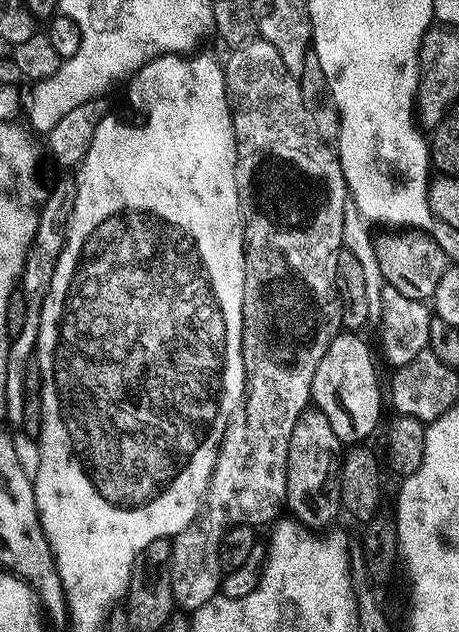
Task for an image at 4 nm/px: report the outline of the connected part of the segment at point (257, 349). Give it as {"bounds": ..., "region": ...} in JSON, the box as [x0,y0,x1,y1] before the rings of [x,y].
{"bounds":[171,37,350,612],"region":[[[254,37],[239,47],[228,52],[229,60],[224,60],[225,68],[225,96],[229,102],[229,112],[233,118],[235,141],[237,142],[237,192],[241,202],[241,233],[245,236],[245,276],[243,277],[243,333],[241,334],[241,348],[243,349],[243,365],[245,366],[245,397],[239,408],[239,414],[230,422],[229,428],[221,439],[221,448],[217,451],[217,460],[209,488],[205,494],[205,505],[201,512],[178,535],[172,536],[171,542],[171,589],[173,590],[174,604],[182,612],[198,611],[207,601],[218,595],[221,589],[223,568],[221,566],[221,538],[225,530],[236,523],[257,525],[257,522],[272,524],[282,514],[285,507],[287,493],[287,445],[291,445],[291,429],[295,429],[295,421],[301,416],[311,403],[311,381],[315,377],[315,369],[319,361],[323,361],[323,353],[327,353],[327,345],[342,330],[341,301],[339,298],[339,284],[336,274],[331,273],[335,267],[335,260],[342,250],[341,242],[345,239],[345,203],[350,202],[349,189],[345,185],[341,160],[337,158],[336,150],[326,140],[319,137],[309,119],[307,109],[303,105],[303,93],[298,76],[287,73],[283,61],[275,53],[275,47],[266,39]]]}

